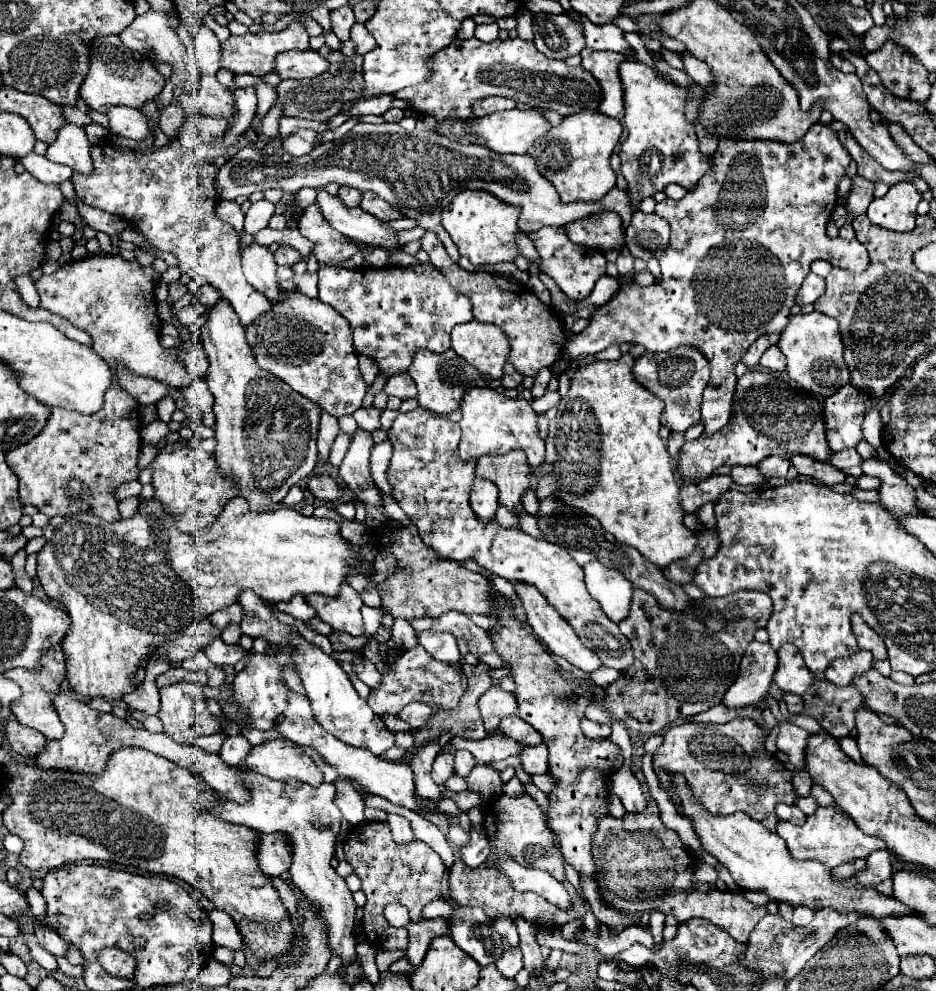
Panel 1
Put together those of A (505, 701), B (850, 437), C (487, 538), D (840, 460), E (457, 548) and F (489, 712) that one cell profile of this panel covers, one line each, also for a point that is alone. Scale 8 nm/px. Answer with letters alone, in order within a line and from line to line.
A F
B
C E
D

